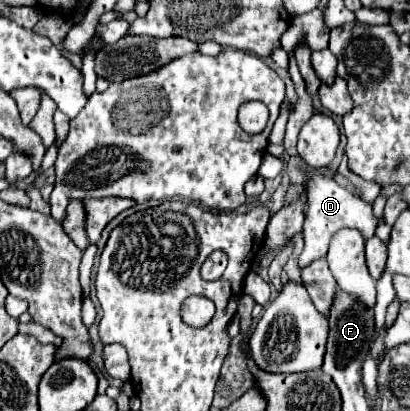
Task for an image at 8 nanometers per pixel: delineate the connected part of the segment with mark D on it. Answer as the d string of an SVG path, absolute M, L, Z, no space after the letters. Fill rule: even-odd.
M301 169L307 175L307 189L309 189L309 197L307 197L307 209L305 209L305 225L303 225L303 239L305 239L305 247L297 259L299 269L307 267L309 263L313 263L315 259L321 259L327 249L329 249L329 241L333 237L333 233L337 233L337 229L341 227L351 227L351 229L359 229L363 233L365 239L375 235L375 227L377 227L377 219L373 215L373 209L369 203L365 203L361 197L355 197L351 191L343 189L341 185L337 185L333 181L333 177L329 175L321 175L317 169Z

